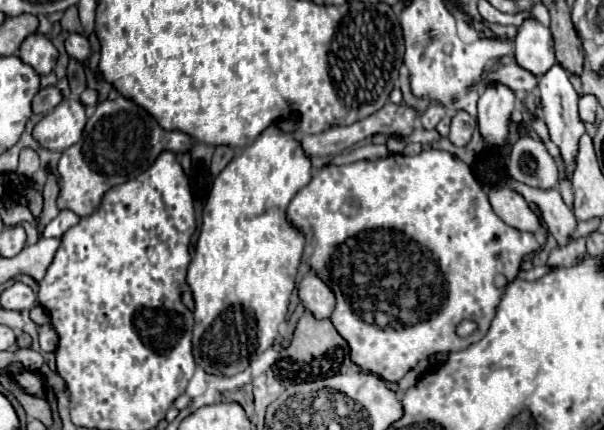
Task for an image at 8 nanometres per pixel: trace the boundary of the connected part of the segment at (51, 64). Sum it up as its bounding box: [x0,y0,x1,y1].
[19,34,57,76]

